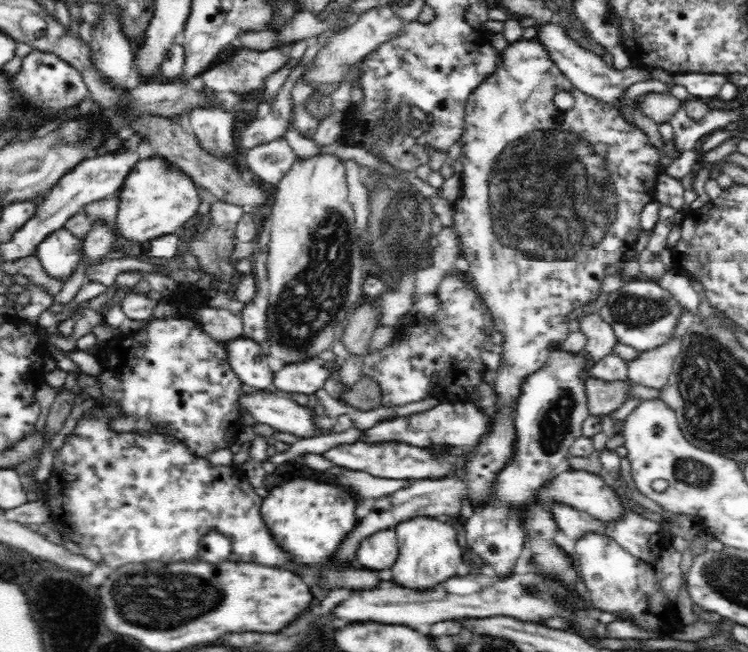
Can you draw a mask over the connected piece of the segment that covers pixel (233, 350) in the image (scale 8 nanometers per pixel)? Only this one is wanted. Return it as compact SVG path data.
M236 337L225 343L230 368L238 378L258 391L271 390L274 372L270 369L268 355L264 347L254 339Z

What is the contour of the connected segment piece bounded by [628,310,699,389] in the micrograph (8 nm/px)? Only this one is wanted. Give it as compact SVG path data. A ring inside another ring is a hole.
M686 310L676 328L676 338L660 348L642 353L638 360L628 362L628 379L648 388L661 389L670 380L674 360L680 354L681 340L685 330L698 318Z

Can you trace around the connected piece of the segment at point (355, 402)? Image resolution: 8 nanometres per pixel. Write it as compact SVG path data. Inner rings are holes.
M364 374L340 398L344 400L345 404L362 411L374 410L383 406L380 383L374 377Z

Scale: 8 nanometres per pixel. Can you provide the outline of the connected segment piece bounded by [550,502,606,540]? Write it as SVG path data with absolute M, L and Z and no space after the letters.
M558 502L550 508L561 530L568 538L576 540L581 534L590 531L603 532L606 529L604 522L594 520L588 513L576 510Z

